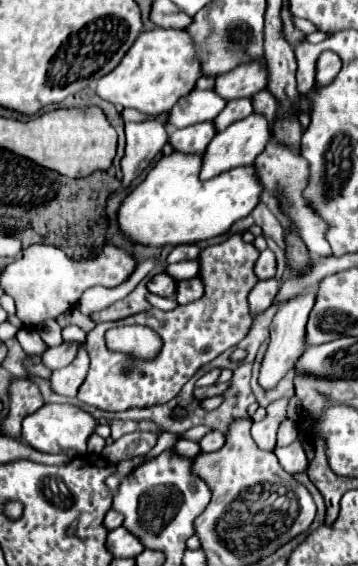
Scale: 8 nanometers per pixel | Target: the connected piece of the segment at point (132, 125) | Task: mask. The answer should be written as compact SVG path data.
M160 120L126 122L126 154L122 158L124 188L154 160L168 142L166 128Z

